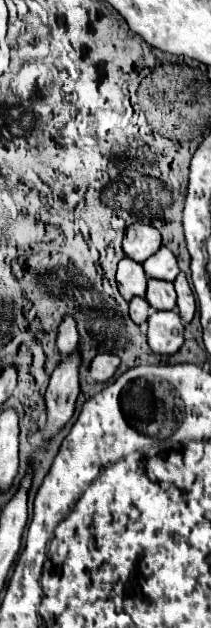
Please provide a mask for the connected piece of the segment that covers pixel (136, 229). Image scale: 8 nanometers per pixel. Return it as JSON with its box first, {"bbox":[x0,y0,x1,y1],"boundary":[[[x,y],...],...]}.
{"bbox":[122,222,162,262],"boundary":[[[134,222],[124,232],[122,248],[124,248],[126,256],[130,256],[136,262],[144,262],[152,254],[156,254],[160,246],[162,246],[160,232],[150,224]]]}

